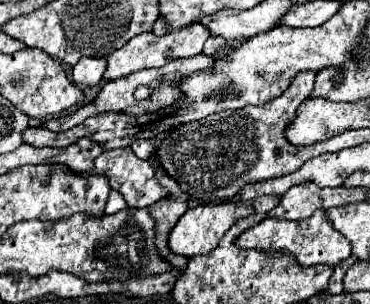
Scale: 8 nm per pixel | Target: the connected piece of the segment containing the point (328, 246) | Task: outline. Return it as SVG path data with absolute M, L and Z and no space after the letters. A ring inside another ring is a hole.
M309 216L309 220L275 220L265 218L257 226L245 230L235 244L239 248L261 248L261 250L289 250L301 266L313 266L313 264L329 264L335 266L337 262L345 260L351 254L351 244L345 240L343 234L339 234L335 228L331 228L331 222L327 216Z

